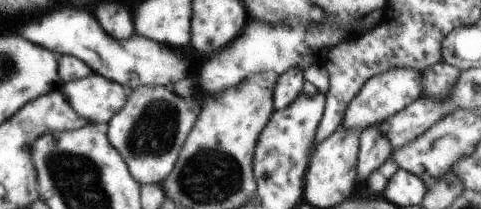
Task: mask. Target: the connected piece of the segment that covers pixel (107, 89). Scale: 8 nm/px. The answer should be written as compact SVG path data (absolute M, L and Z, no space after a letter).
M97 73L73 82L62 83L59 89L69 106L91 125L109 122L127 104L130 89Z

